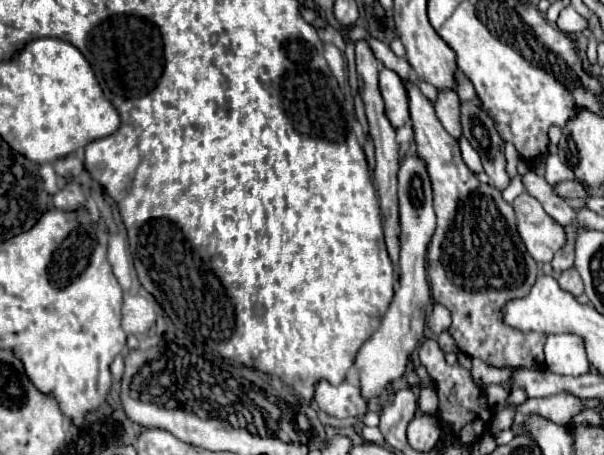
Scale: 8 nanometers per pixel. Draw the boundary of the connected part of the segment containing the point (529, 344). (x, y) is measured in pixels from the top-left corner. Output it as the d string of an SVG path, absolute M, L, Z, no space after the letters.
M415 75L403 83L409 97L409 115L411 115L411 125L415 131L417 155L425 161L431 187L433 187L433 207L437 215L437 229L427 249L427 279L429 279L431 295L435 303L443 303L451 313L453 323L449 327L449 333L463 353L467 353L469 357L483 359L487 365L517 367L517 369L521 367L543 369L545 367L543 345L545 345L547 335L521 333L517 329L509 329L501 321L501 305L505 305L505 301L525 297L525 293L529 293L529 285L533 285L533 281L539 275L537 263L529 257L529 253L525 253L525 245L521 245L513 207L501 197L499 189L479 183L475 173L471 173L469 167L463 163L459 143L445 131L445 127L437 119L431 101L419 91L415 83Z

